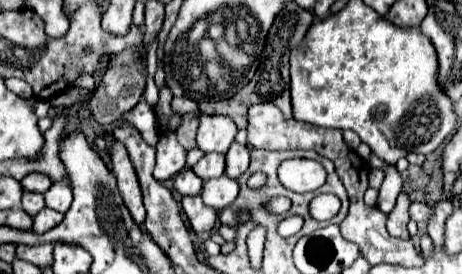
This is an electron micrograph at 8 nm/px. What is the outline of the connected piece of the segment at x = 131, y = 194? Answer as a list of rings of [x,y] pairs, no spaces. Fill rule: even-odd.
[[[115,142],[115,146],[111,146],[111,160],[113,160],[113,174],[117,178],[117,186],[121,190],[123,202],[129,208],[135,224],[141,226],[143,220],[145,220],[141,188],[139,188],[139,182],[137,182],[135,168],[133,168],[133,164],[129,160],[129,154],[123,148],[123,144]]]

